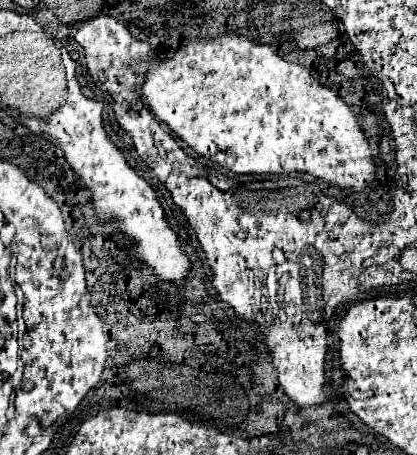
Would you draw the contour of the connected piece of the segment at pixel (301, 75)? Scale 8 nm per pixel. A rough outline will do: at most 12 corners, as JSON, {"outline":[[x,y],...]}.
{"outline":[[237,35],[151,63],[143,97],[229,171],[363,191],[343,99]]}

